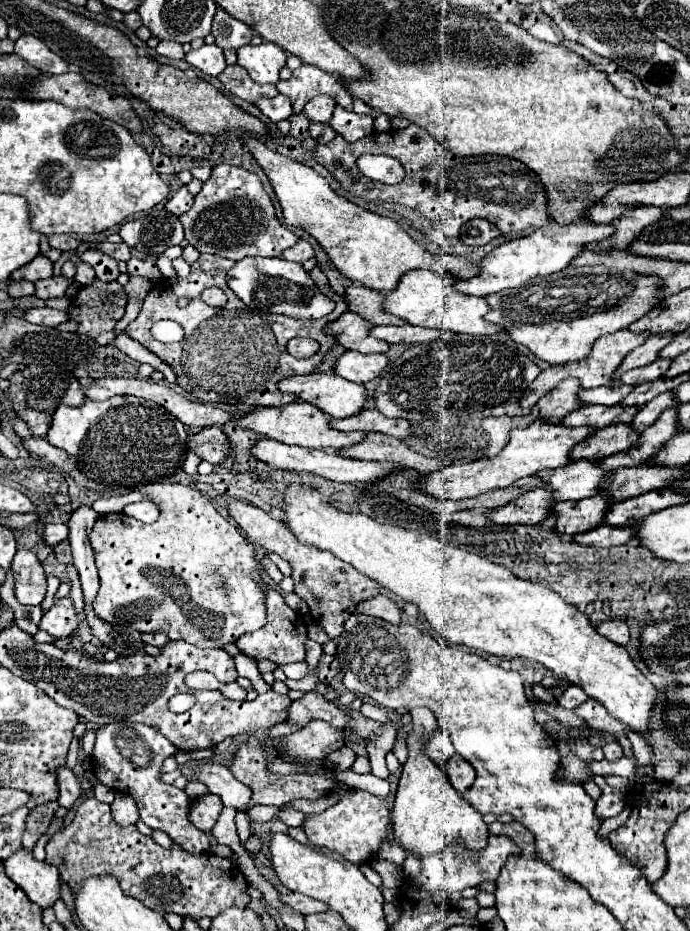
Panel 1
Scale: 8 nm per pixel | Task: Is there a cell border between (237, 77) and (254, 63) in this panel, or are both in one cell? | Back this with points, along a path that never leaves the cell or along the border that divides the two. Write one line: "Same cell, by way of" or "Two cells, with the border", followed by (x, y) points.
Two cells, with the border (237, 63), (242, 68), (245, 68), (248, 71), (250, 78), (252, 78), (252, 80), (255, 80), (257, 83), (272, 83), (276, 85)

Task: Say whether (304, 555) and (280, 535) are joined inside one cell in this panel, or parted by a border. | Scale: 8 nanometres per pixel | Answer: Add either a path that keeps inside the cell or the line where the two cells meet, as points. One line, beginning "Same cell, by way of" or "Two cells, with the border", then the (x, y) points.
Same cell, by way of (297, 556)

